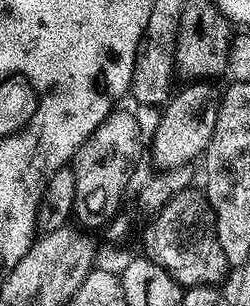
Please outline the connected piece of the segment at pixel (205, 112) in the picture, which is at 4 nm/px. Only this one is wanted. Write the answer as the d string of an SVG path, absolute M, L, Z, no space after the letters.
M190 83L187 89L179 88L164 106L162 118L154 129L154 161L159 170L180 167L189 161L197 162L205 154L216 127L220 93L210 83Z

